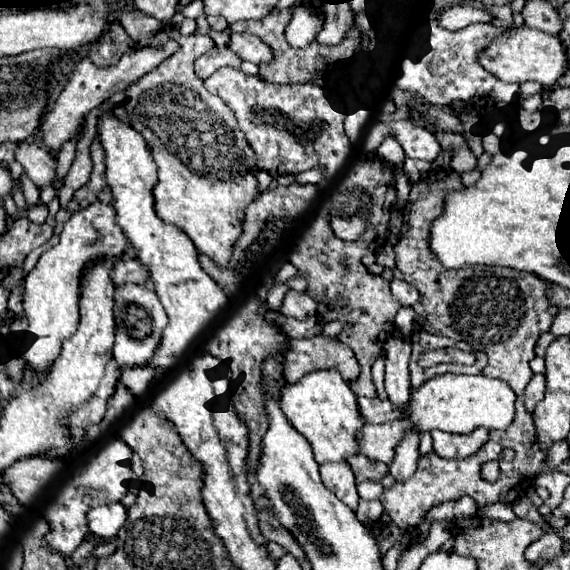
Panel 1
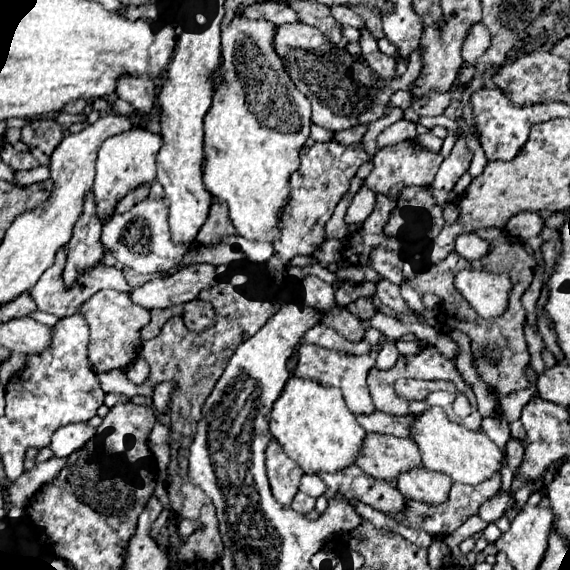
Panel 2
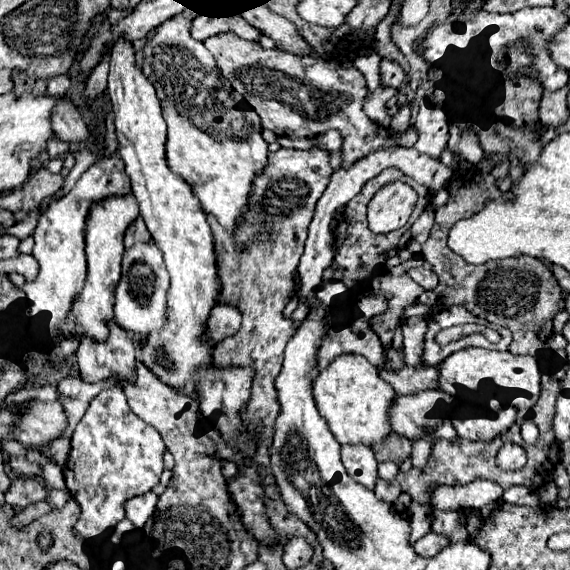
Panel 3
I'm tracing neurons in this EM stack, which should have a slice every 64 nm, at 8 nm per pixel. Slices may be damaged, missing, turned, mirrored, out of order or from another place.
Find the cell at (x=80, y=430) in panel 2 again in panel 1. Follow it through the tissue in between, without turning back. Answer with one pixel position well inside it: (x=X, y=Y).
(x=105, y=522)

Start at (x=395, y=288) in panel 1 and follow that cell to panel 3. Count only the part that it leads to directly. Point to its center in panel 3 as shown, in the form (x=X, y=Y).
(x=426, y=278)

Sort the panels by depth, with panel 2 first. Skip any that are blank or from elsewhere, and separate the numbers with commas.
2, 3, 1

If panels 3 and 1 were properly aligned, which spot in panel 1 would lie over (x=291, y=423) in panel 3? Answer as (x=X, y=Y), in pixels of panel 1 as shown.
(x=271, y=436)

